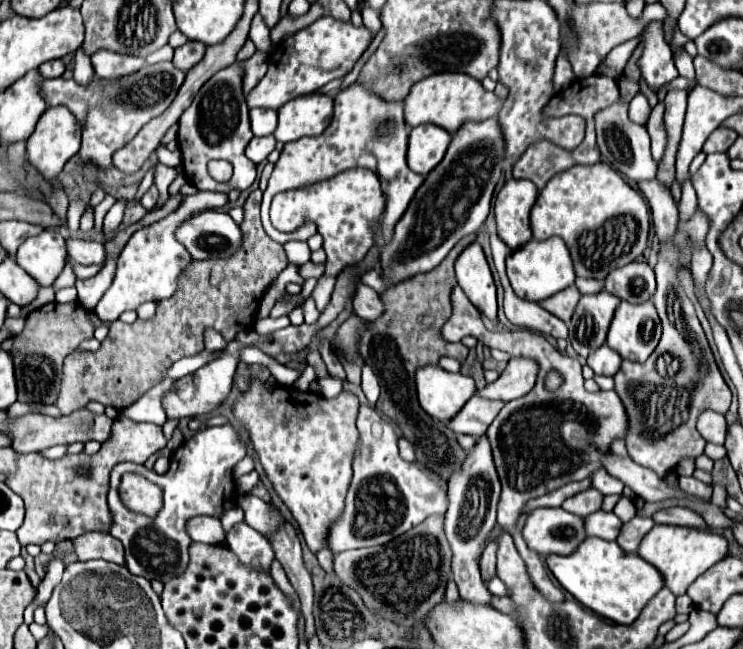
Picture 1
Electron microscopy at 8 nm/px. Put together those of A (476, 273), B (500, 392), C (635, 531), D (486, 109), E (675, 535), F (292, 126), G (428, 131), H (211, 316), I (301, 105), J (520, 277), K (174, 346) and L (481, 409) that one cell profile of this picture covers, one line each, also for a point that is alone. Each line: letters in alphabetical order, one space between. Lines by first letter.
A
B
C
D
E
F I
G
H K
J
L

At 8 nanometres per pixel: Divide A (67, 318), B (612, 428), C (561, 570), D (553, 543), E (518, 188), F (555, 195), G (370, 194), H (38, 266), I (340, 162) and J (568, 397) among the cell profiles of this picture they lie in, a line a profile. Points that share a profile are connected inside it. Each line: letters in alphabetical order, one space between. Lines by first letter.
A
B J
C
D
E
F
G
H
I

